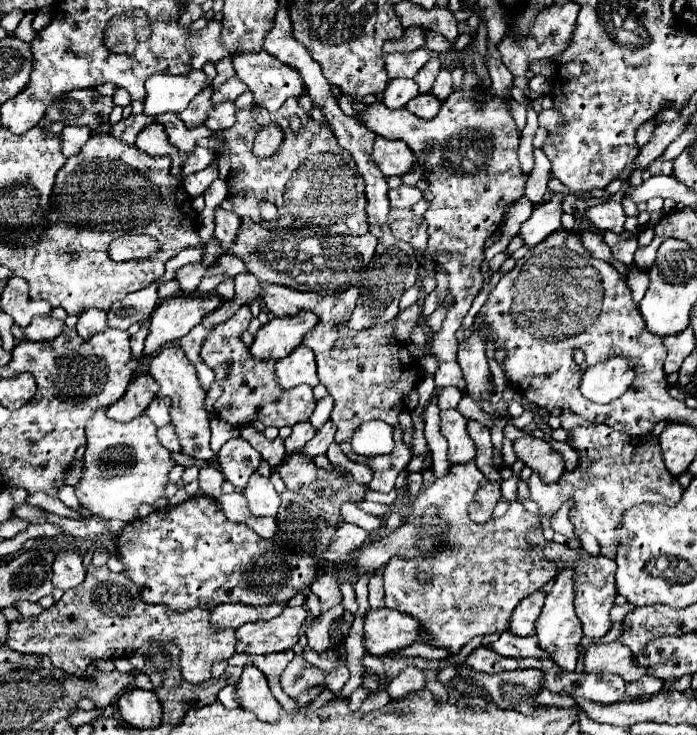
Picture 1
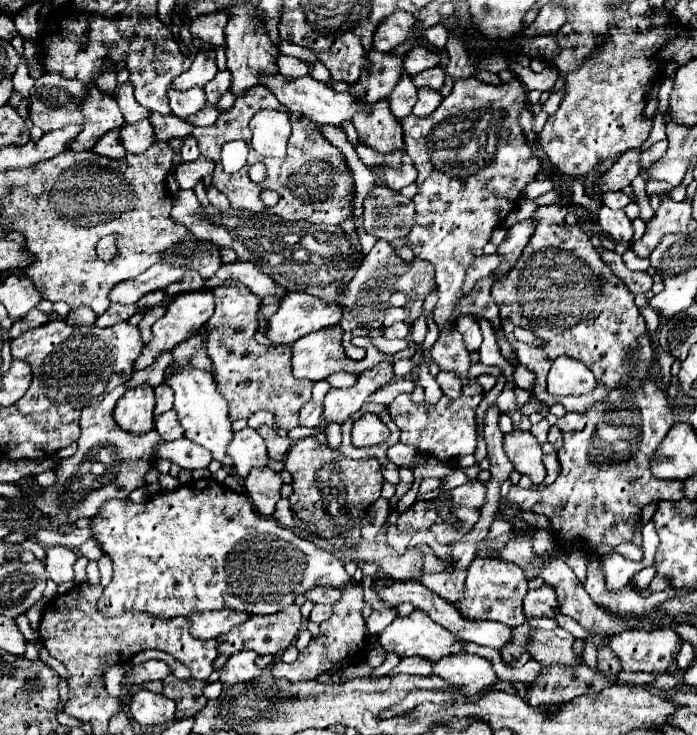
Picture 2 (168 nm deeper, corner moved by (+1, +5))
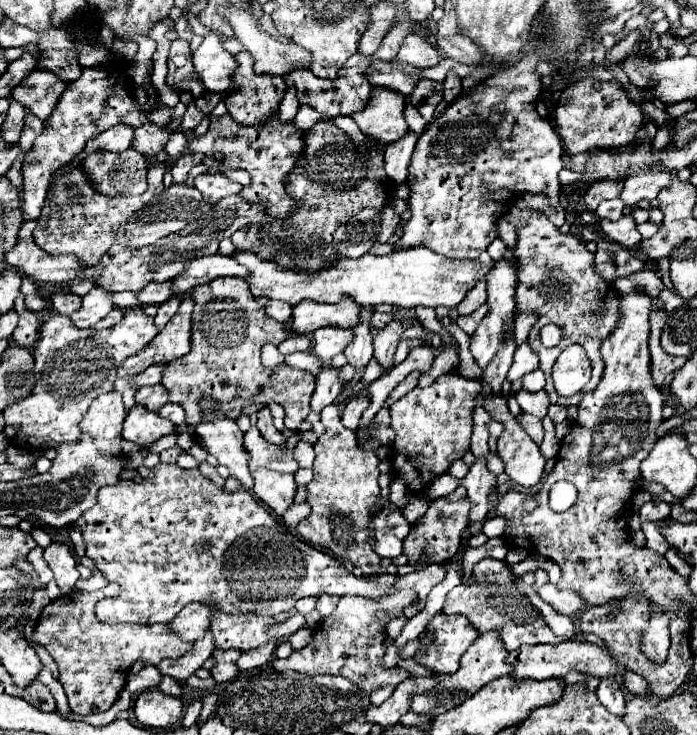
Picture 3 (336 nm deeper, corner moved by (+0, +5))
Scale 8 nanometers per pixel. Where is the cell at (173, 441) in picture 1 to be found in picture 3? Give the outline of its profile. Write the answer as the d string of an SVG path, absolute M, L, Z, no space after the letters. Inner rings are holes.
M168 402L166 406L162 406L162 410L160 410L158 414L164 416L164 418L168 418L168 420L174 420L176 426L180 426L180 424L186 420L184 410L182 410L178 404L172 404L172 402Z

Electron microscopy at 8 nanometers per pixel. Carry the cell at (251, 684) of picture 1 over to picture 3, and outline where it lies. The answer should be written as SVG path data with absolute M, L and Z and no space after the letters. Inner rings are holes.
M216 648L212 656L216 658L216 664L210 668L210 674L216 682L226 682L238 676L238 666L236 666L236 660L240 656L238 650L218 650Z

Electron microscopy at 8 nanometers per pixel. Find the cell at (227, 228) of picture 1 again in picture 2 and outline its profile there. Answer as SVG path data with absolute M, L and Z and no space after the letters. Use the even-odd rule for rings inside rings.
M213 186L207 188L207 196L209 196L209 202L215 210L227 210L229 208L229 200L225 194L221 194L219 190L215 190Z

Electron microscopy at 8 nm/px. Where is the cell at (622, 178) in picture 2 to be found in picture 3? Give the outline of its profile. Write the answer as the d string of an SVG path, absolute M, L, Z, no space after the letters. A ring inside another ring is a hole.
M596 182L586 190L584 204L588 210L596 210L602 200L620 196L620 190L622 190L622 182Z

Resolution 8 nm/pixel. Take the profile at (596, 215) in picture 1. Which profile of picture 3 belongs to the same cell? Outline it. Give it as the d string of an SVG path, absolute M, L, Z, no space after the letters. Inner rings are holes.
M622 216L622 218L616 220L616 222L600 220L600 228L602 228L602 232L604 232L612 242L620 244L620 246L626 248L626 250L634 248L634 246L642 240L640 232L636 230L636 222L634 222L632 216Z

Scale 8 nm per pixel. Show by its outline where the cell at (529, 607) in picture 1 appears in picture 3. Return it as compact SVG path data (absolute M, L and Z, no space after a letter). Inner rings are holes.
M546 584L540 590L540 598L544 602L548 602L556 612L564 614L564 616L574 616L576 612L580 612L582 608L586 608L586 602L582 600L582 596L578 592L572 590L558 590L554 584Z

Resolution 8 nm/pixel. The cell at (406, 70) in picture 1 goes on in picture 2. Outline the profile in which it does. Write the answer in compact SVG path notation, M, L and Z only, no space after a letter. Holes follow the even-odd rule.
M371 50L367 58L371 60L371 66L365 70L365 74L361 74L359 82L353 84L349 92L373 104L385 100L393 90L395 82L405 74L403 68L405 58L393 52L377 52L377 50Z

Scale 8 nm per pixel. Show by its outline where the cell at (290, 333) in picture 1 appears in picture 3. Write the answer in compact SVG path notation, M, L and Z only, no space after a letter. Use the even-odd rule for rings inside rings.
M344 298L336 304L320 304L304 300L294 306L290 330L296 334L312 334L324 326L354 328L360 322L360 306L352 298Z

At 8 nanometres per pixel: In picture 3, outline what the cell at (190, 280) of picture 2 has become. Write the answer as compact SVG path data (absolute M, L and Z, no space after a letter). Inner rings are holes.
M172 282L146 284L146 286L142 288L142 292L136 292L138 302L140 302L142 306L146 306L146 304L162 304L162 302L166 302L166 300L170 300L170 298L174 296L170 286L172 286Z

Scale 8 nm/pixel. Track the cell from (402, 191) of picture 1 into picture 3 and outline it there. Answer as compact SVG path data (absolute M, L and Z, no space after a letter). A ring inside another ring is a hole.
M408 132L398 142L392 142L390 146L386 146L384 168L388 178L394 184L402 184L408 178L408 166L410 166L416 142L418 142L418 136L414 132Z

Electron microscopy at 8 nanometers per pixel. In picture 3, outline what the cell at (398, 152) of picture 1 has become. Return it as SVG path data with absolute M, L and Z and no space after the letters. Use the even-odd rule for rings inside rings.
M376 88L374 94L370 94L370 102L366 104L366 108L356 112L352 118L366 136L376 138L382 144L390 144L408 132L402 114L404 108L404 94L394 94L394 90Z

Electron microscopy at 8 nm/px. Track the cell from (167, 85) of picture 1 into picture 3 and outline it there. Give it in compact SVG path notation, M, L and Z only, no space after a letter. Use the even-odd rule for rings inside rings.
M208 34L194 52L194 68L210 92L234 90L234 78L230 78L230 74L234 74L236 64L234 54L224 50L218 34Z

